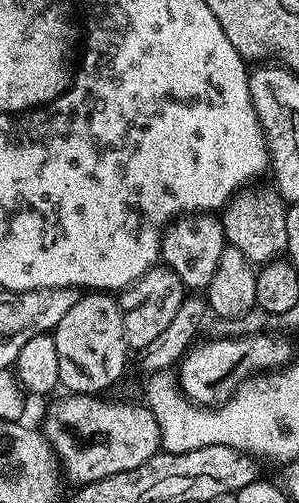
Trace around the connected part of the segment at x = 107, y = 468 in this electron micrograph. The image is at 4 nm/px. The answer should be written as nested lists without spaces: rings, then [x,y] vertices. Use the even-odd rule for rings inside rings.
[[[70,393],[54,407],[54,416],[44,426],[45,434],[54,450],[58,452],[65,470],[74,474],[80,485],[94,483],[116,473],[124,473],[128,469],[136,469],[144,465],[152,456],[159,454],[162,447],[162,430],[156,421],[154,412],[145,405],[130,403],[134,401],[118,401],[122,403],[109,403],[106,397],[98,395],[80,395]]]

